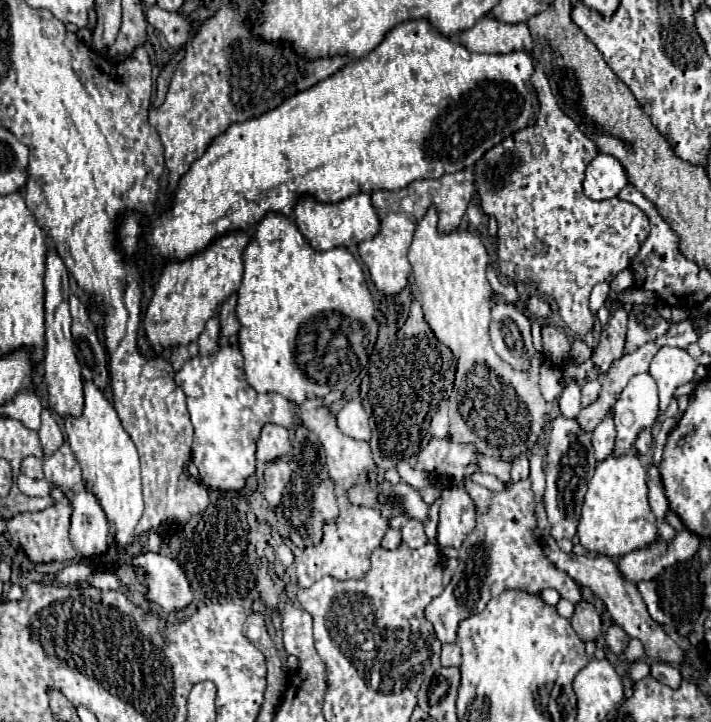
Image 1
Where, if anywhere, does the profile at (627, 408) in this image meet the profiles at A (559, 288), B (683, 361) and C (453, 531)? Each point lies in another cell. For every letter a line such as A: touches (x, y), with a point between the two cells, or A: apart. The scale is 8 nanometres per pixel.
A: apart
B: touches (657, 391)
C: apart

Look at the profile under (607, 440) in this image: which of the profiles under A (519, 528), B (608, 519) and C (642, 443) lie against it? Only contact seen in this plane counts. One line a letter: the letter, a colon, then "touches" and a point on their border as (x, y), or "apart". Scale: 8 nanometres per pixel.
A: apart
B: touches (606, 458)
C: apart

